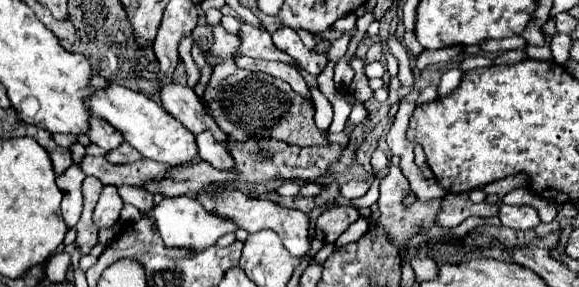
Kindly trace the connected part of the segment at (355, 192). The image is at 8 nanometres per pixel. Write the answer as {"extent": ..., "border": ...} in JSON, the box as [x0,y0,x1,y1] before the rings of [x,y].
{"extent":[340,180,371,200],"border":[[[351,180],[343,184],[340,188],[340,193],[348,200],[354,200],[362,197],[369,190],[371,184],[362,180]]]}

